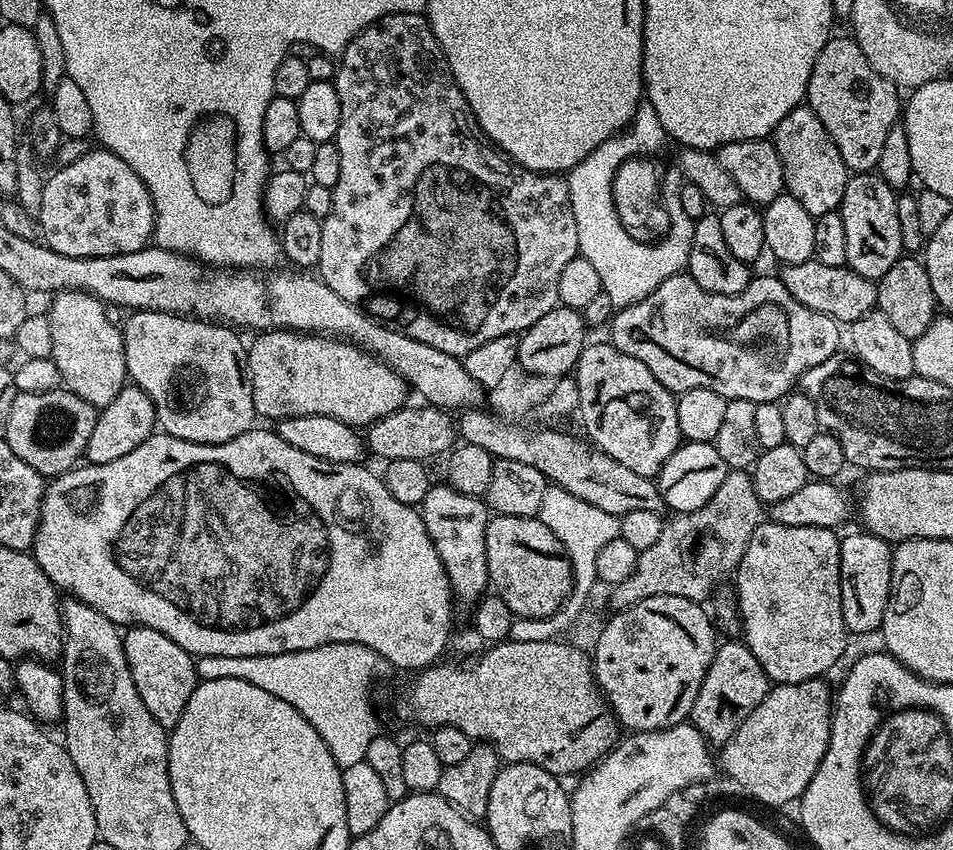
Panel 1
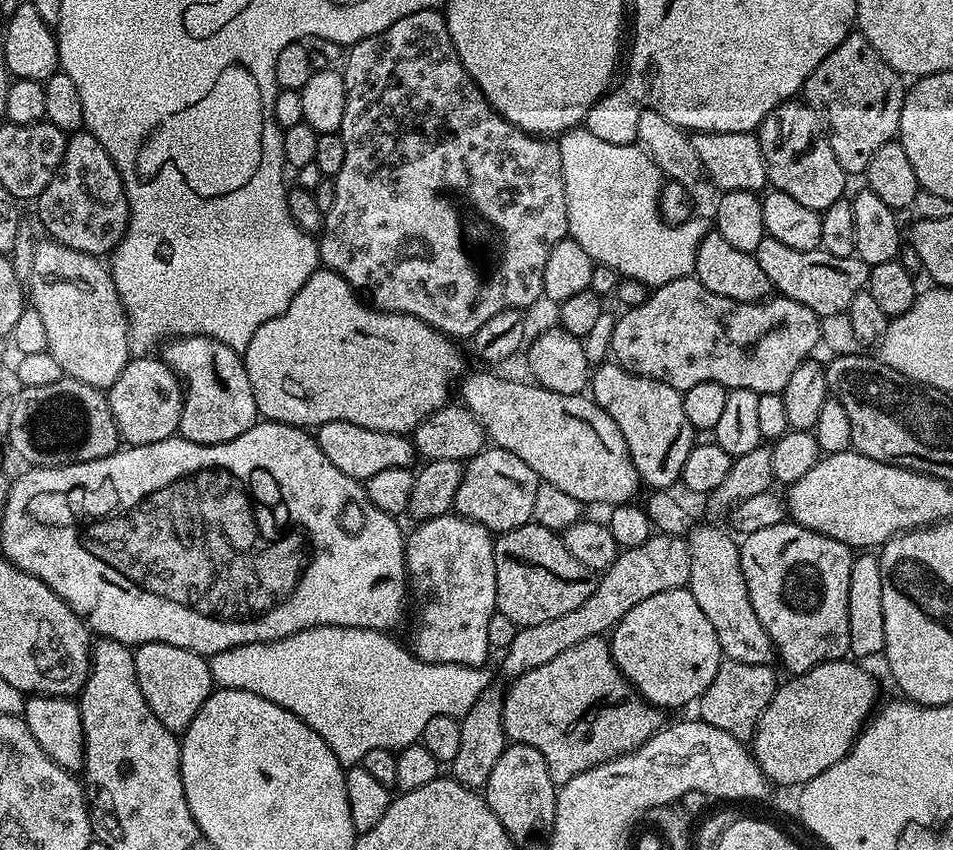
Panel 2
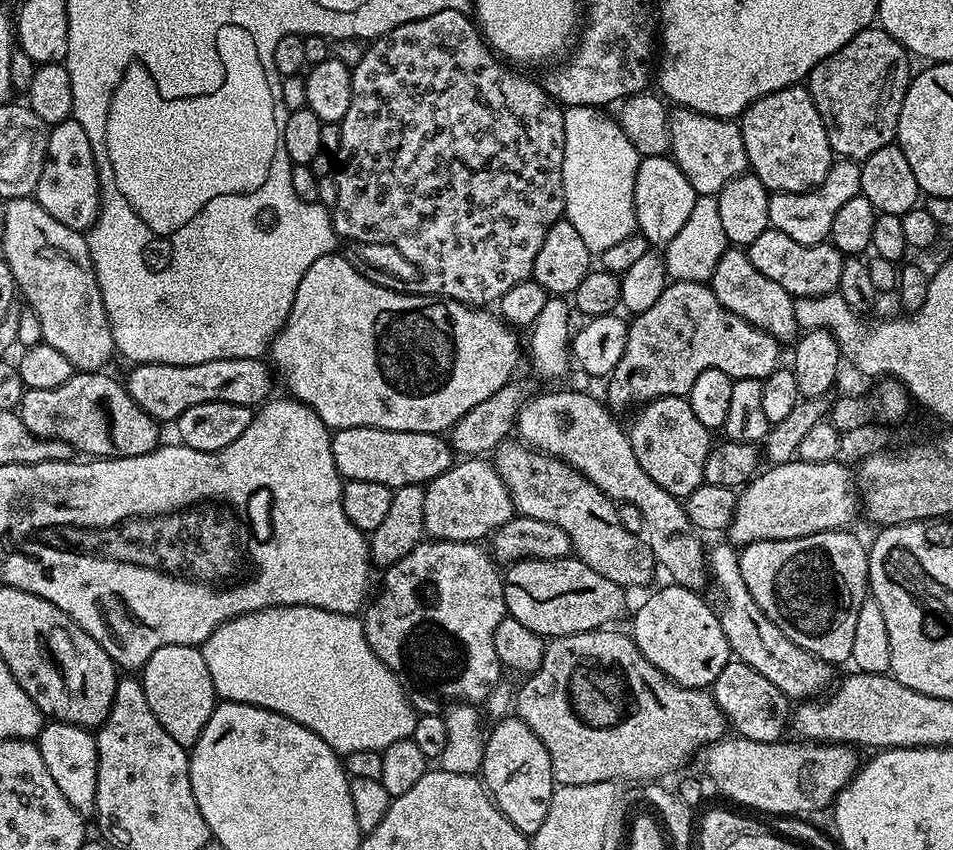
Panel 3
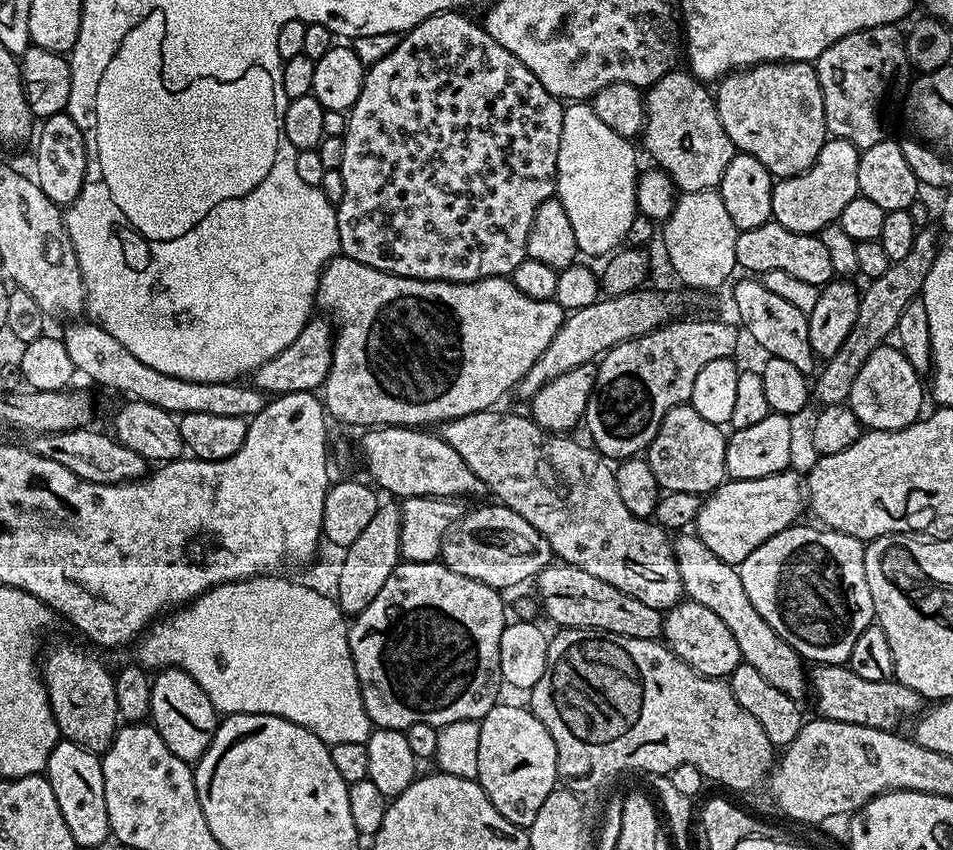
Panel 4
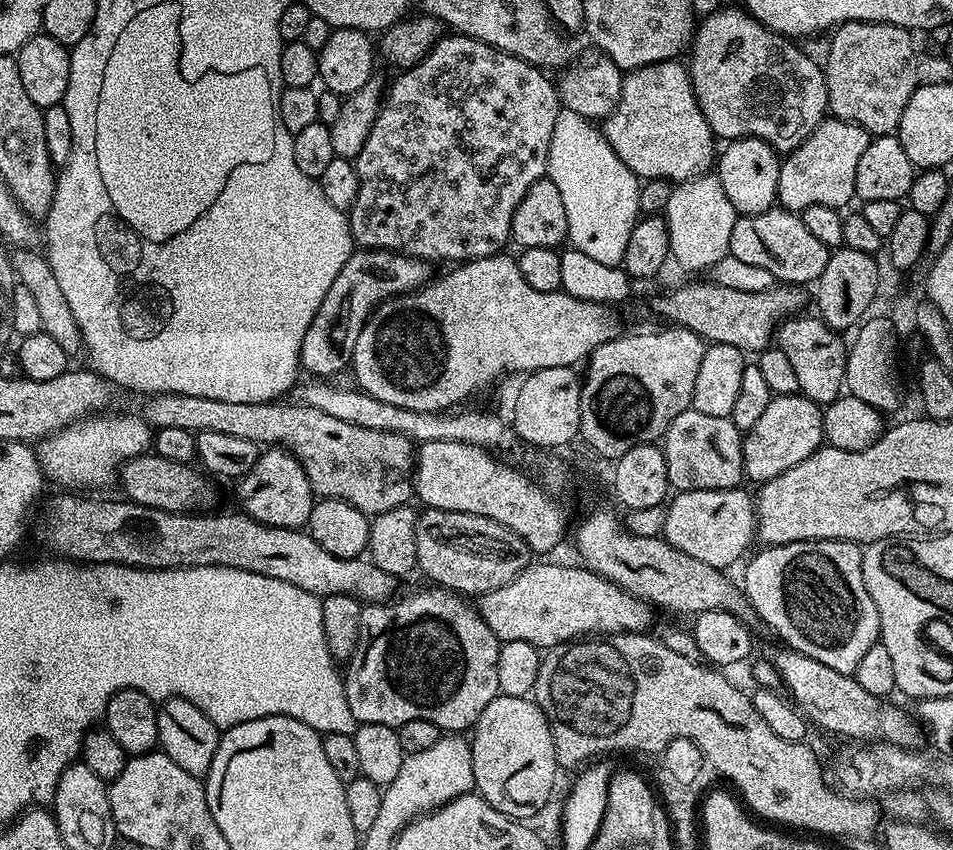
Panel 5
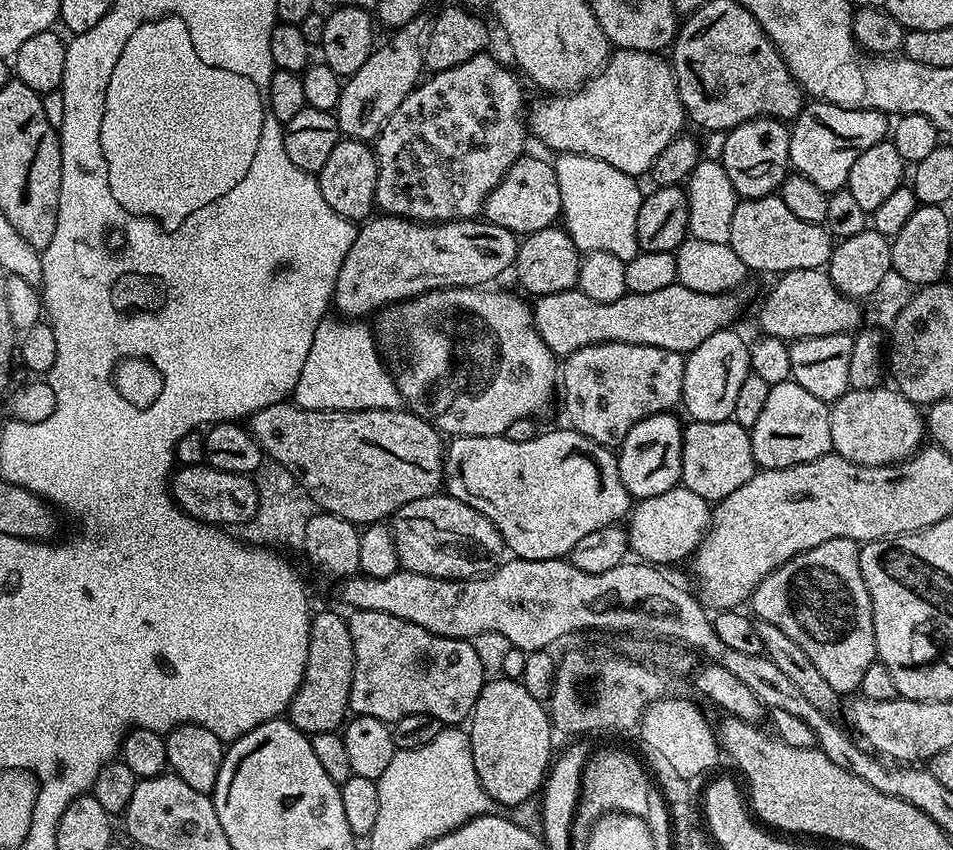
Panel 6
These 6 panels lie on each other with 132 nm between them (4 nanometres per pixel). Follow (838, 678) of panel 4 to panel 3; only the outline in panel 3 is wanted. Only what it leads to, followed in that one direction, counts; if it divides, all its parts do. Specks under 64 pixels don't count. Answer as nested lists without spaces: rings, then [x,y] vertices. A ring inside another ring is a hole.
[[[723,543],[709,549],[706,566],[711,585],[713,589],[716,588],[720,600],[718,615],[723,633],[726,634],[729,651],[737,659],[754,667],[758,674],[765,675],[791,701],[802,702],[819,697],[833,685],[835,667],[828,661],[810,654],[797,643],[791,642],[786,638],[786,634],[766,617],[746,586],[737,549],[731,543]]]

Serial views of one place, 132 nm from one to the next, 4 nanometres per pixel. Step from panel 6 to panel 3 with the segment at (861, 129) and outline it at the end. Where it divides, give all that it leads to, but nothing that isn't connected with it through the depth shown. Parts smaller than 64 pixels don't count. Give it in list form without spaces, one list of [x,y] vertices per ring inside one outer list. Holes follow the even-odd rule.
[[[837,159],[826,174],[826,178],[810,192],[773,192],[769,195],[771,227],[782,230],[794,242],[822,244],[830,237],[830,226],[834,226],[834,214],[850,198],[860,195],[860,164],[855,160]]]

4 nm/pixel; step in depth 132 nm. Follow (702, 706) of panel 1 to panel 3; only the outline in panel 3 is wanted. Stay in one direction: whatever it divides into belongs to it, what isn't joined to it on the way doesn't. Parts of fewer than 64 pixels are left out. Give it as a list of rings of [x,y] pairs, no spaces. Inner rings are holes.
[[[737,658],[729,659],[728,664],[722,666],[722,674],[718,674],[716,681],[710,685],[710,691],[737,737],[767,744],[785,739],[784,731],[787,733],[790,728],[790,699],[765,675],[758,674],[754,667]]]

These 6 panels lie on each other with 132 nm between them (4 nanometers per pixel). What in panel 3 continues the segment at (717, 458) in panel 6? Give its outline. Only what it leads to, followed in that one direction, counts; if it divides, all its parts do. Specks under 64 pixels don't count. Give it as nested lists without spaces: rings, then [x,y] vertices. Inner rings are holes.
[[[663,396],[650,400],[639,409],[640,412],[627,429],[628,441],[634,450],[634,458],[638,458],[638,466],[677,498],[687,498],[698,485],[704,483],[706,458],[714,443],[713,433],[690,410],[687,399],[682,396]]]

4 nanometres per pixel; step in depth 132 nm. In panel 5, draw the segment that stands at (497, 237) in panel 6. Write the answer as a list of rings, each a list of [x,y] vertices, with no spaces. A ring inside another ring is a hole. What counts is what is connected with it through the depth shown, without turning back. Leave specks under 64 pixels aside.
[[[360,248],[346,258],[346,266],[334,278],[326,298],[322,298],[322,306],[318,306],[318,314],[314,314],[314,322],[310,322],[310,330],[306,330],[306,338],[302,338],[300,351],[300,367],[312,378],[330,378],[352,363],[354,346],[358,342],[358,334],[362,334],[362,326],[370,318],[370,314],[383,300],[391,300],[394,296],[402,296],[405,292],[414,292],[417,288],[433,279],[433,265],[416,256],[403,256],[400,252],[388,252],[385,248]]]

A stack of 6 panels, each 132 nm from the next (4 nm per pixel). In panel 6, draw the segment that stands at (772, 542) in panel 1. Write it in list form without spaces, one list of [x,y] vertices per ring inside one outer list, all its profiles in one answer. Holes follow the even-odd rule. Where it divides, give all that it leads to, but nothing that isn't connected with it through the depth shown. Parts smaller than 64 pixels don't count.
[[[850,538],[822,542],[787,560],[752,591],[751,611],[778,626],[818,666],[822,678],[841,694],[855,693],[862,674],[877,663],[870,594],[860,569],[861,545]]]

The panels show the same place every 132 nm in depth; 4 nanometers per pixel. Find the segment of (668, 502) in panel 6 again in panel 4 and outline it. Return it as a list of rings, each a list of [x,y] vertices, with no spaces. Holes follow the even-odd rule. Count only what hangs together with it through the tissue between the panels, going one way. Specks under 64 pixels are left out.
[[[792,470],[753,480],[725,479],[719,488],[703,497],[694,535],[710,546],[710,551],[718,554],[722,562],[739,566],[762,546],[762,542],[797,523],[801,519],[800,508],[802,512],[805,504],[806,492],[801,477],[799,480]]]

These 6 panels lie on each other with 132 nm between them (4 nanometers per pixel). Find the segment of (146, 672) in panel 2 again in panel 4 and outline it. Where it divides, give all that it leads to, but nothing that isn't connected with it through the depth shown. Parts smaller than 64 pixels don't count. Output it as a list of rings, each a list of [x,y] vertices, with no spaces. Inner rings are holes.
[[[170,667],[157,671],[151,681],[152,693],[148,707],[152,727],[158,730],[162,742],[170,746],[170,754],[178,754],[178,758],[185,760],[188,765],[195,765],[202,754],[206,754],[216,733],[216,707],[210,702],[206,690],[202,690],[202,686],[198,686],[198,682],[181,668]]]

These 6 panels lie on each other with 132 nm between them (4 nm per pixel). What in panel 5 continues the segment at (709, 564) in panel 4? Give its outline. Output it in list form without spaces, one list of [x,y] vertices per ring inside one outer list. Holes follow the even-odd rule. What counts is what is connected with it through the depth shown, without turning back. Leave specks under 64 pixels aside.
[[[780,646],[776,653],[771,653],[770,659],[778,670],[781,685],[785,689],[788,687],[786,692],[791,702],[803,712],[809,725],[816,727],[817,724],[824,732],[856,740],[852,742],[893,744],[913,750],[921,747],[921,725],[912,716],[908,717],[898,705],[891,704],[891,699],[862,690],[855,675],[830,670],[830,666],[822,666],[822,662],[787,646]]]

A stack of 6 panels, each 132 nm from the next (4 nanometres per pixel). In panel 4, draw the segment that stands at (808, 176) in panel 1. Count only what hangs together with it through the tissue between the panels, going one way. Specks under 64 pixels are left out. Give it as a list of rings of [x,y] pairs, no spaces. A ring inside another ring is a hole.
[[[781,60],[779,64],[753,64],[750,68],[729,72],[715,85],[714,99],[718,119],[721,120],[726,134],[730,134],[730,142],[736,151],[758,158],[758,162],[762,162],[762,166],[766,166],[766,170],[770,170],[774,178],[797,176],[814,166],[818,150],[822,150],[825,140],[829,139],[822,86],[811,63]]]

